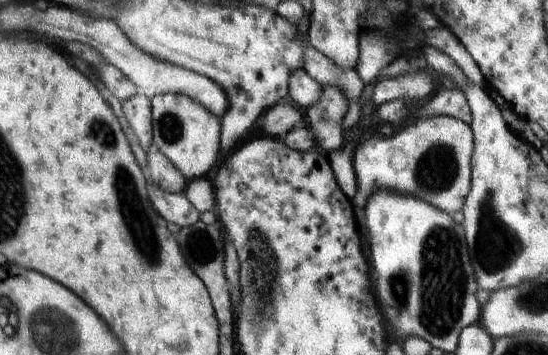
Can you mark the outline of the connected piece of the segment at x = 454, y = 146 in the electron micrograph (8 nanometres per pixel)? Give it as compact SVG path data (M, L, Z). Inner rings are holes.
M433 116L429 119L421 119L391 138L384 135L370 138L358 145L355 155L352 157L358 187L352 203L355 207L364 209L367 198L373 190L389 190L422 199L452 216L462 210L466 195L470 190L474 145L471 126L451 116Z

